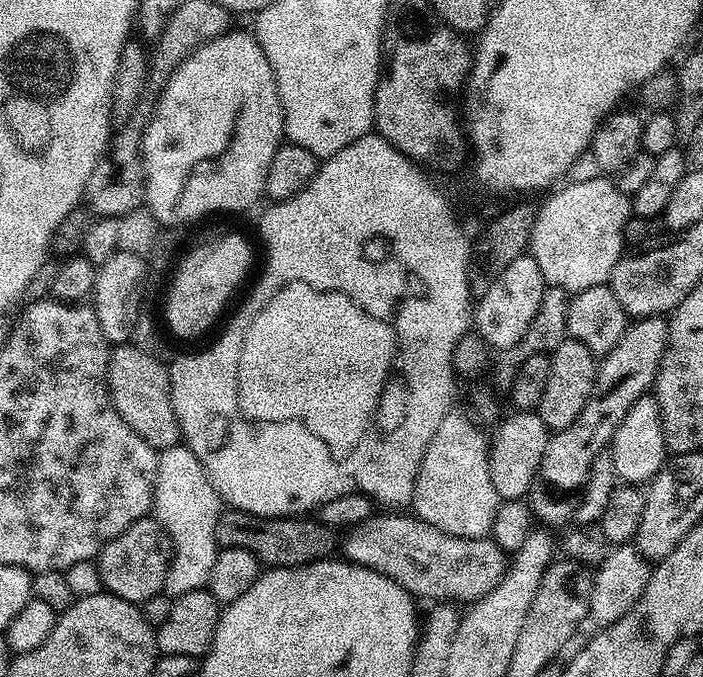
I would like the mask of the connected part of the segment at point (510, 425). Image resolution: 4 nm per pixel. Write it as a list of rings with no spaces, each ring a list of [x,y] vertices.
[[[513,411],[511,415],[505,415],[495,425],[496,433],[490,436],[489,470],[494,489],[501,500],[522,500],[532,491],[532,483],[542,462],[542,454],[546,454],[550,430],[535,411]]]

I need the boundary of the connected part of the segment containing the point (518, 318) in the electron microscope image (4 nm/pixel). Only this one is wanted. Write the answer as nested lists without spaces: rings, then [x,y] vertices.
[[[530,254],[514,258],[514,262],[494,278],[490,290],[479,296],[474,304],[474,328],[489,349],[514,346],[514,342],[526,334],[530,322],[534,322],[534,314],[538,314],[538,302],[542,302],[545,287],[542,270],[538,270],[538,262]]]

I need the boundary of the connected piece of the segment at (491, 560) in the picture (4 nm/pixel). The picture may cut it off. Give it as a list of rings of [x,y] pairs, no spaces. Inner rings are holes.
[[[396,512],[387,513],[388,516],[379,516],[379,514],[374,514],[371,518],[367,519],[363,523],[353,527],[347,534],[349,534],[344,542],[342,542],[342,552],[344,548],[343,555],[345,559],[350,560],[353,564],[358,564],[366,566],[368,569],[374,570],[376,573],[382,574],[384,577],[390,578],[394,582],[398,582],[406,591],[411,593],[414,598],[422,600],[422,598],[428,598],[430,602],[457,602],[456,600],[462,602],[462,604],[469,604],[475,600],[480,600],[486,594],[490,592],[501,581],[504,577],[504,571],[507,568],[507,555],[506,553],[498,547],[498,545],[491,540],[491,537],[480,538],[480,539],[464,539],[439,530],[436,526],[431,526],[430,524],[422,521],[420,518],[412,514],[406,514],[406,516],[400,516],[404,514],[399,514]]]

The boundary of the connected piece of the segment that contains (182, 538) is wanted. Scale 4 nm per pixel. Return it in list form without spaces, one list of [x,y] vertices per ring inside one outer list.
[[[181,442],[159,449],[152,512],[154,519],[164,528],[172,555],[164,579],[164,592],[168,596],[175,598],[207,589],[218,551],[216,527],[221,511],[220,496],[214,490],[202,462],[198,462],[187,444]]]

